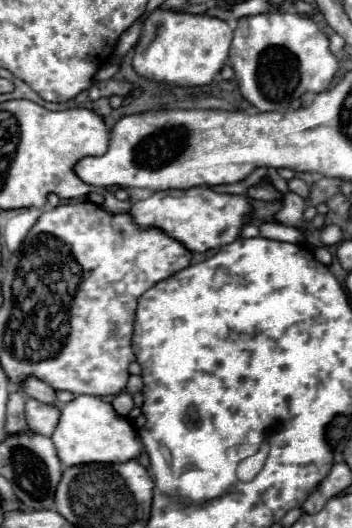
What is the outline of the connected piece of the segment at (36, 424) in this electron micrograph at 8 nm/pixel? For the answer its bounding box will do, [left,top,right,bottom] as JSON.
[25,399,59,437]

